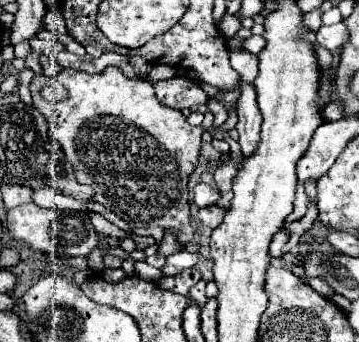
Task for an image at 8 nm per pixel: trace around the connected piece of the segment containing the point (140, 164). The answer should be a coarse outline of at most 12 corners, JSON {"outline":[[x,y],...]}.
{"outline":[[119,67],[29,89],[93,201],[193,239],[201,127]]}

